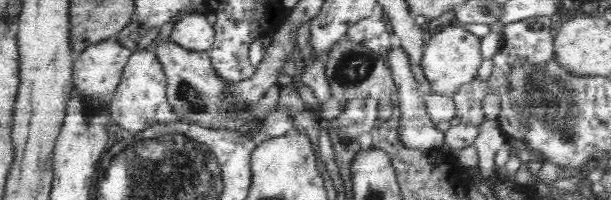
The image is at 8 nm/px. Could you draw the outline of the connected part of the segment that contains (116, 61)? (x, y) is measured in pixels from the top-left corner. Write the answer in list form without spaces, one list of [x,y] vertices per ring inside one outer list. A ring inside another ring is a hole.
[[[105,38],[104,41],[94,42],[75,59],[73,66],[73,90],[80,91],[88,103],[112,102],[113,94],[121,83],[125,66],[133,51],[118,44],[116,38]]]

